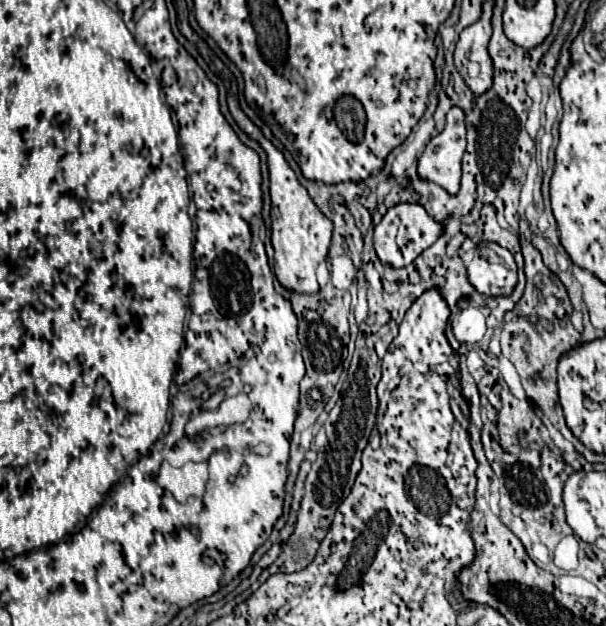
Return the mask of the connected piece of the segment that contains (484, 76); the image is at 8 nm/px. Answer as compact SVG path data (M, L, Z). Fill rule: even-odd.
M483 17L461 31L455 49L455 67L475 95L481 95L491 87L493 65L487 53L489 37L491 37L491 23L489 17ZM469 63L479 63L477 77L469 75Z

